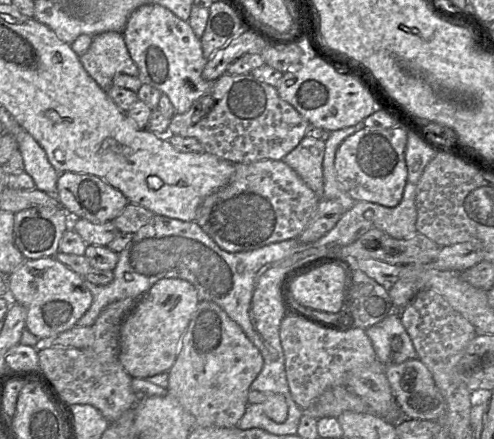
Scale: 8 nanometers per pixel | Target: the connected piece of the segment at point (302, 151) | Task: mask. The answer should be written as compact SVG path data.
M304 136L299 144L282 159L319 199L324 198L322 170L324 151L323 140Z

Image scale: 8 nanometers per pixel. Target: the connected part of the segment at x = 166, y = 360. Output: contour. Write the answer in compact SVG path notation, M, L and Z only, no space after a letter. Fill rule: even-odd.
M178 278L157 281L137 300L122 322L119 333L118 359L132 378L145 379L171 369L198 303L196 288L190 282Z

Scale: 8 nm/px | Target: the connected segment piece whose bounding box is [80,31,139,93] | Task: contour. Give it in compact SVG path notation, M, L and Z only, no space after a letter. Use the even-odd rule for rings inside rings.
M108 31L93 36L89 49L80 56L87 73L106 93L113 85L113 77L119 73L139 76L122 33Z

